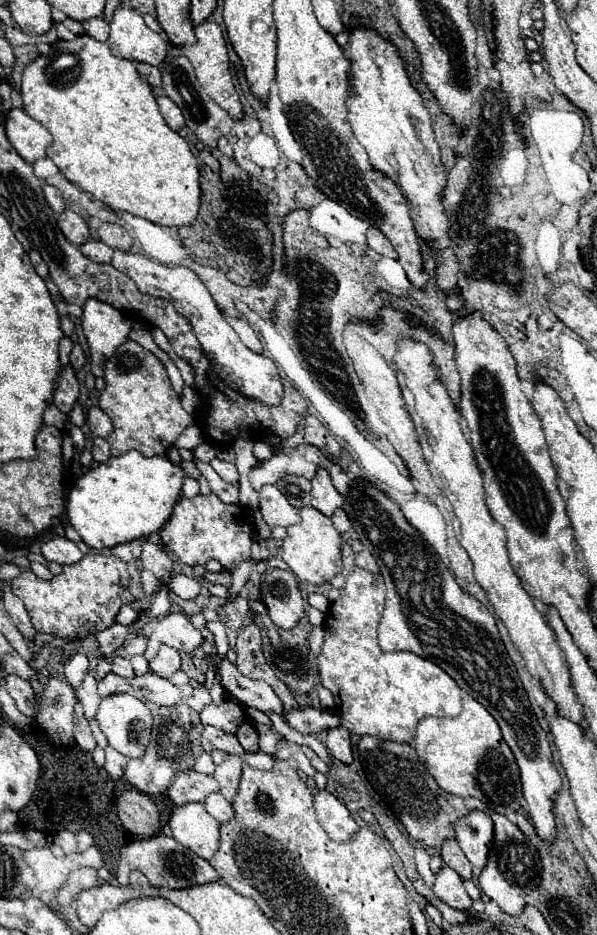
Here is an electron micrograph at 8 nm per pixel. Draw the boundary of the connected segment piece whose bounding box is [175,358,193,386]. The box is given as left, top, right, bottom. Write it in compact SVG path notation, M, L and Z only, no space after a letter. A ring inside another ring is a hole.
M175 358L175 366L179 368L181 378L185 380L185 384L193 386L193 368L191 368L191 366L189 366L185 360L181 360L181 358Z

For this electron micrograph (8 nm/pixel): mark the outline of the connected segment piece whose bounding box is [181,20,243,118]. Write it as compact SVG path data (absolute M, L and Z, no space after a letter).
M205 20L205 22L201 22L201 24L195 28L195 34L197 34L197 42L195 42L195 44L189 44L189 46L183 46L181 52L183 52L183 56L187 56L189 62L193 64L195 76L197 76L201 88L203 88L227 114L231 114L233 118L243 118L243 104L241 104L241 98L239 98L239 94L237 94L237 90L235 90L235 84L233 84L233 78L231 78L229 54L227 54L227 44L225 44L221 26L217 26L213 20Z

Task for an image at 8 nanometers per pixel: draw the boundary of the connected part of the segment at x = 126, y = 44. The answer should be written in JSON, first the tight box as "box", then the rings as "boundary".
{"box":[105,4,167,66],"boundary":[[[127,4],[115,12],[105,44],[113,56],[147,62],[151,66],[159,66],[167,56],[165,40],[145,26],[139,10]]]}

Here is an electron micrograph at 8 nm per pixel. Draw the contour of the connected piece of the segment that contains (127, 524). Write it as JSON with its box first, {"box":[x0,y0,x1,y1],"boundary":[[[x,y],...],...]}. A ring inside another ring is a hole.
{"box":[69,450,183,550],"boundary":[[[129,450],[123,456],[111,456],[107,462],[83,474],[69,490],[69,522],[79,532],[81,540],[95,550],[115,548],[121,542],[149,536],[167,522],[181,496],[183,480],[183,469],[167,456],[147,458],[137,450]]]}

